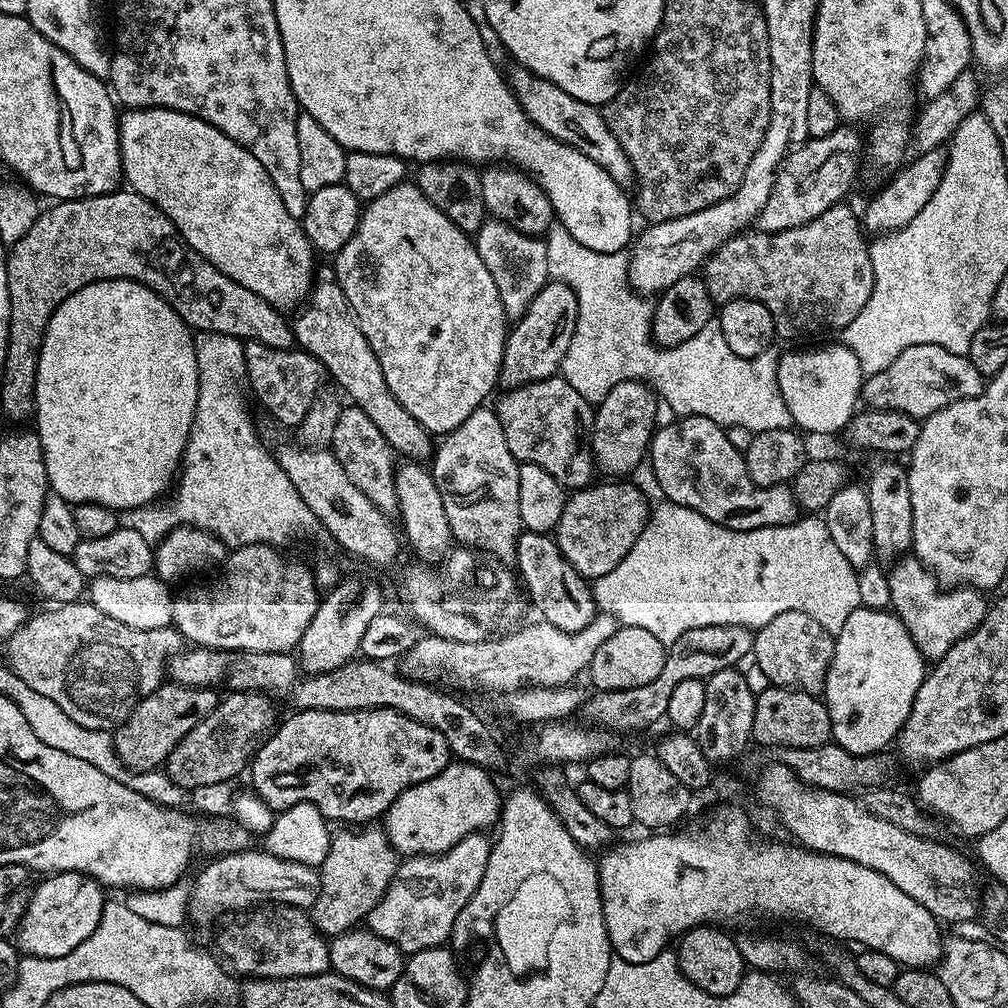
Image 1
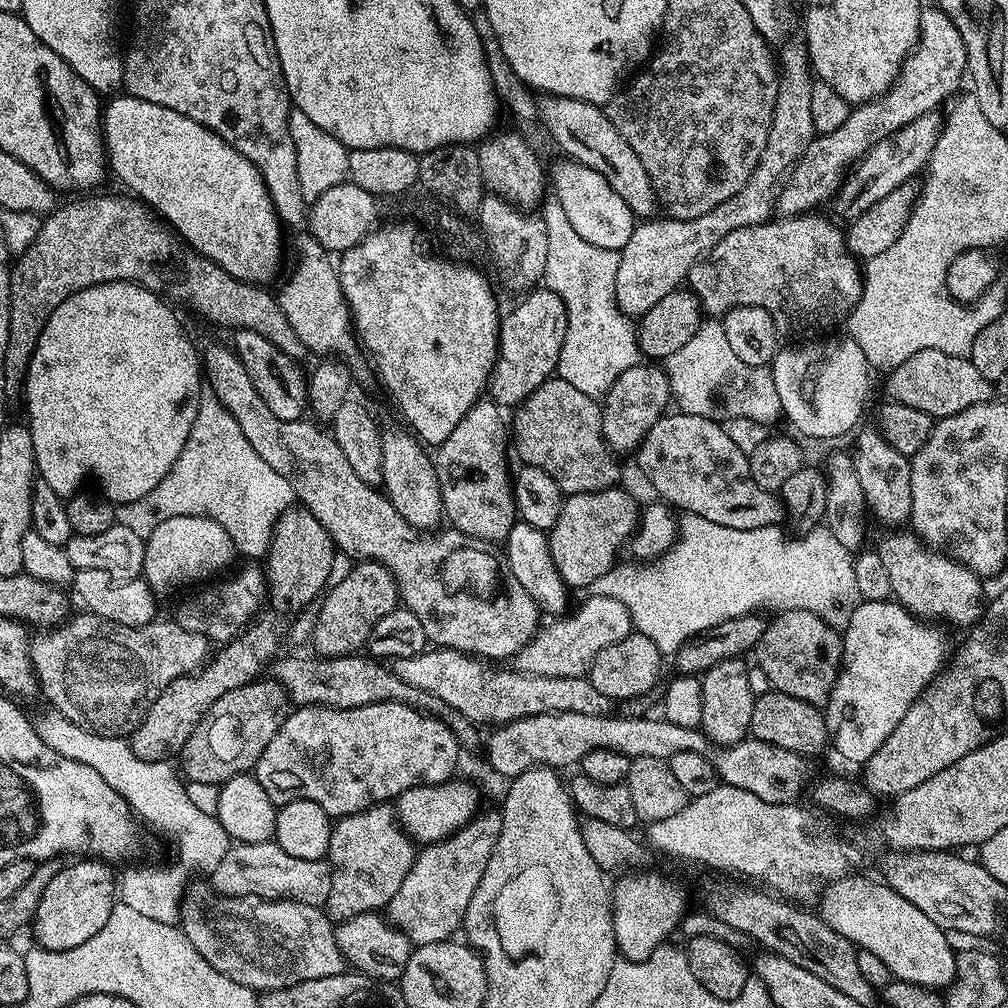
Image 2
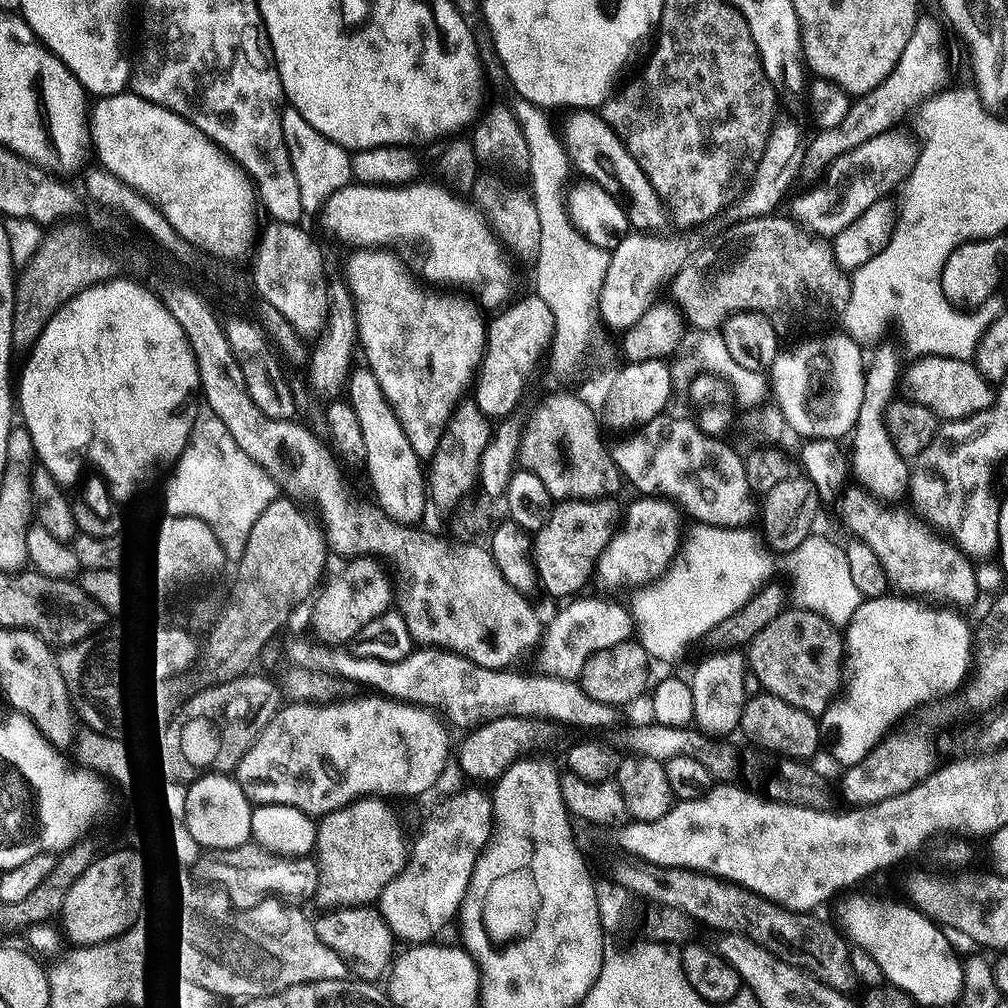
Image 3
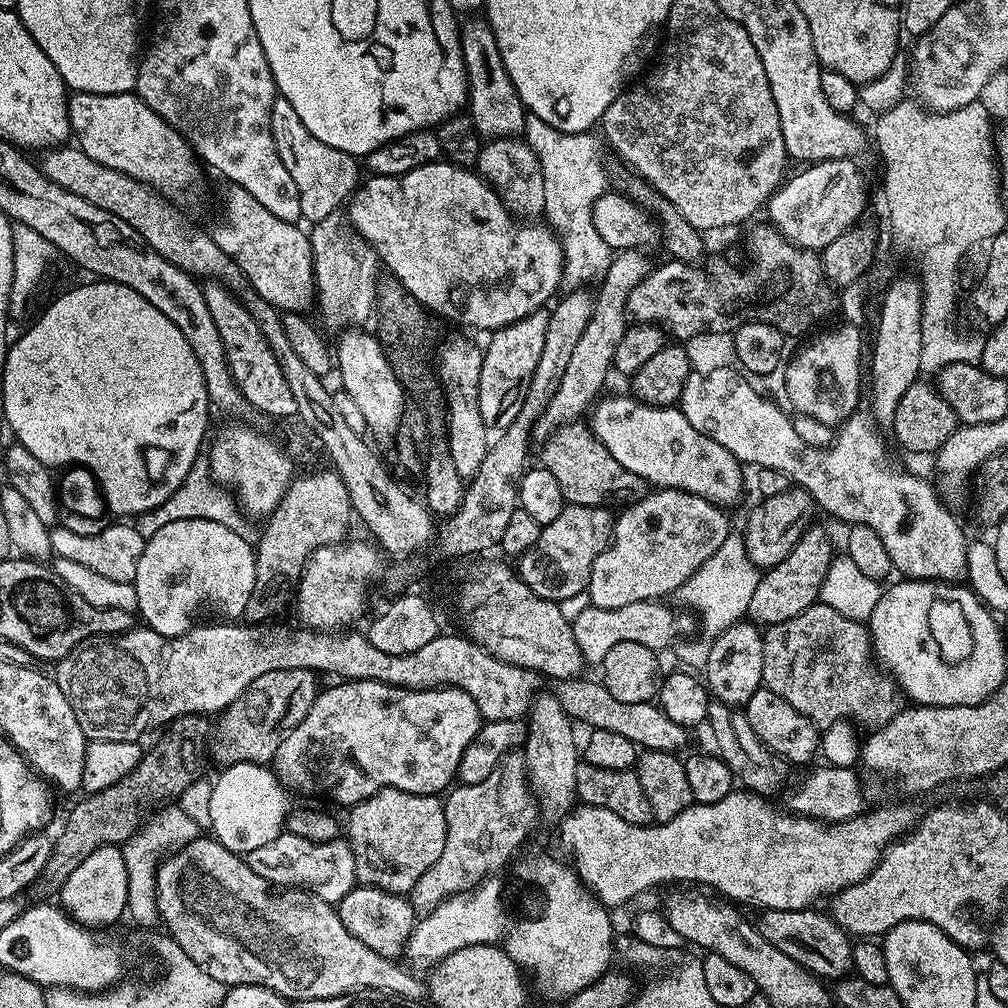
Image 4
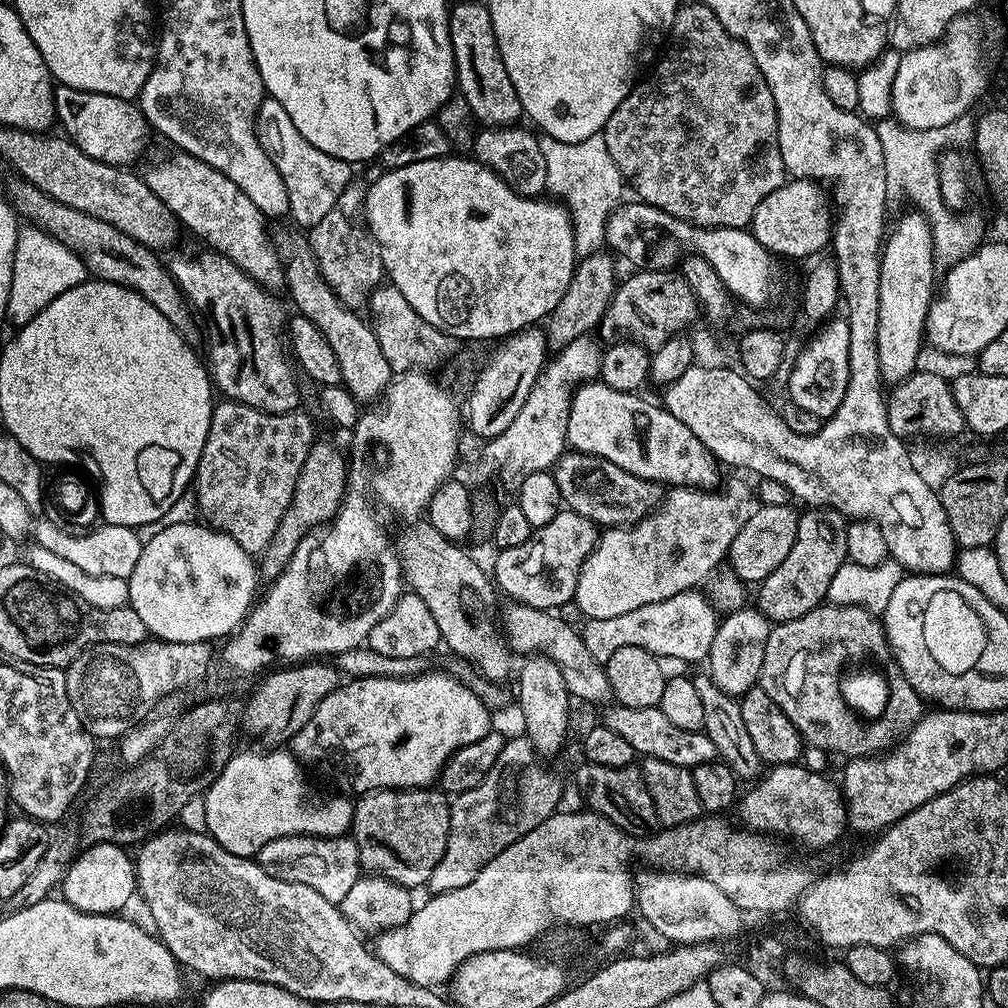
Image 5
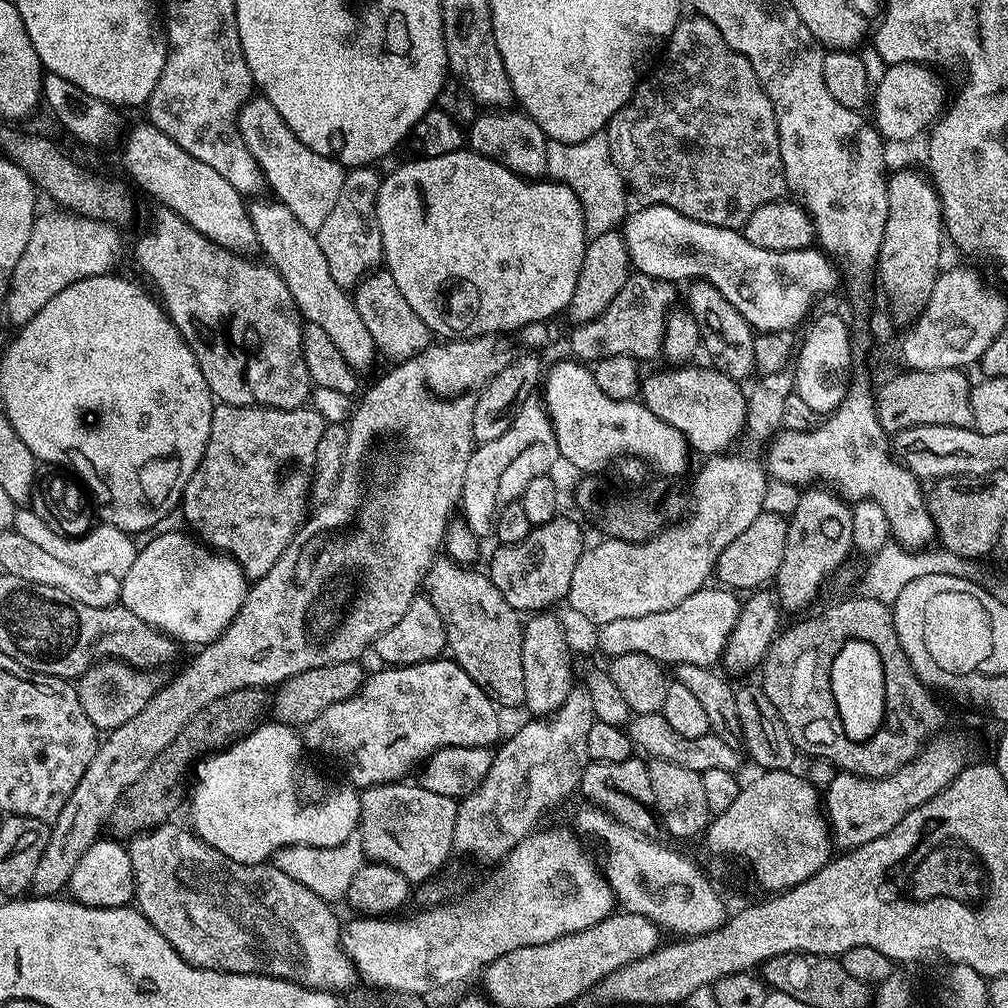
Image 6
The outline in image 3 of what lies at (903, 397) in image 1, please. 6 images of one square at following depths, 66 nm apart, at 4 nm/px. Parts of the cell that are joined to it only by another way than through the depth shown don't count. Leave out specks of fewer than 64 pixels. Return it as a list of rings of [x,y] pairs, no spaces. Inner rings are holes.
[[[922,356],[913,359],[913,364],[906,370],[906,388],[908,384],[907,395],[911,399],[917,400],[919,404],[926,406],[935,412],[941,421],[961,420],[967,416],[974,416],[979,412],[987,412],[996,402],[997,389],[993,381],[984,377],[976,368],[972,360],[959,360],[949,356]]]

